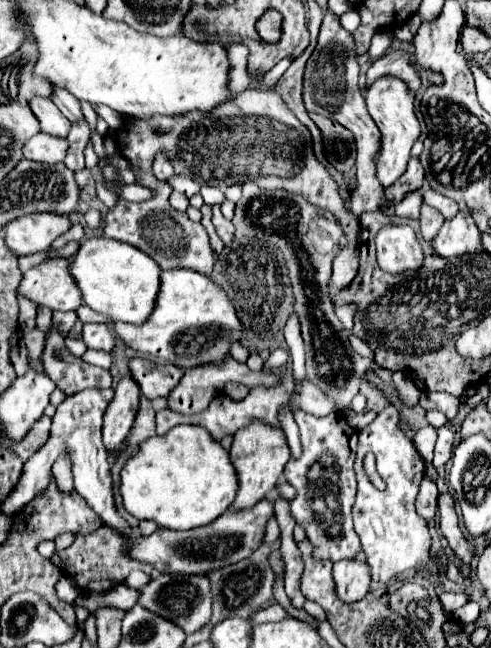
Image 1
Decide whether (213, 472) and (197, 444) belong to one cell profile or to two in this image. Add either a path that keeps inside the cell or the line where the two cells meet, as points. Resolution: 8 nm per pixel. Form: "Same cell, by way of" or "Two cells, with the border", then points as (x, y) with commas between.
Same cell, by way of (197, 461)

